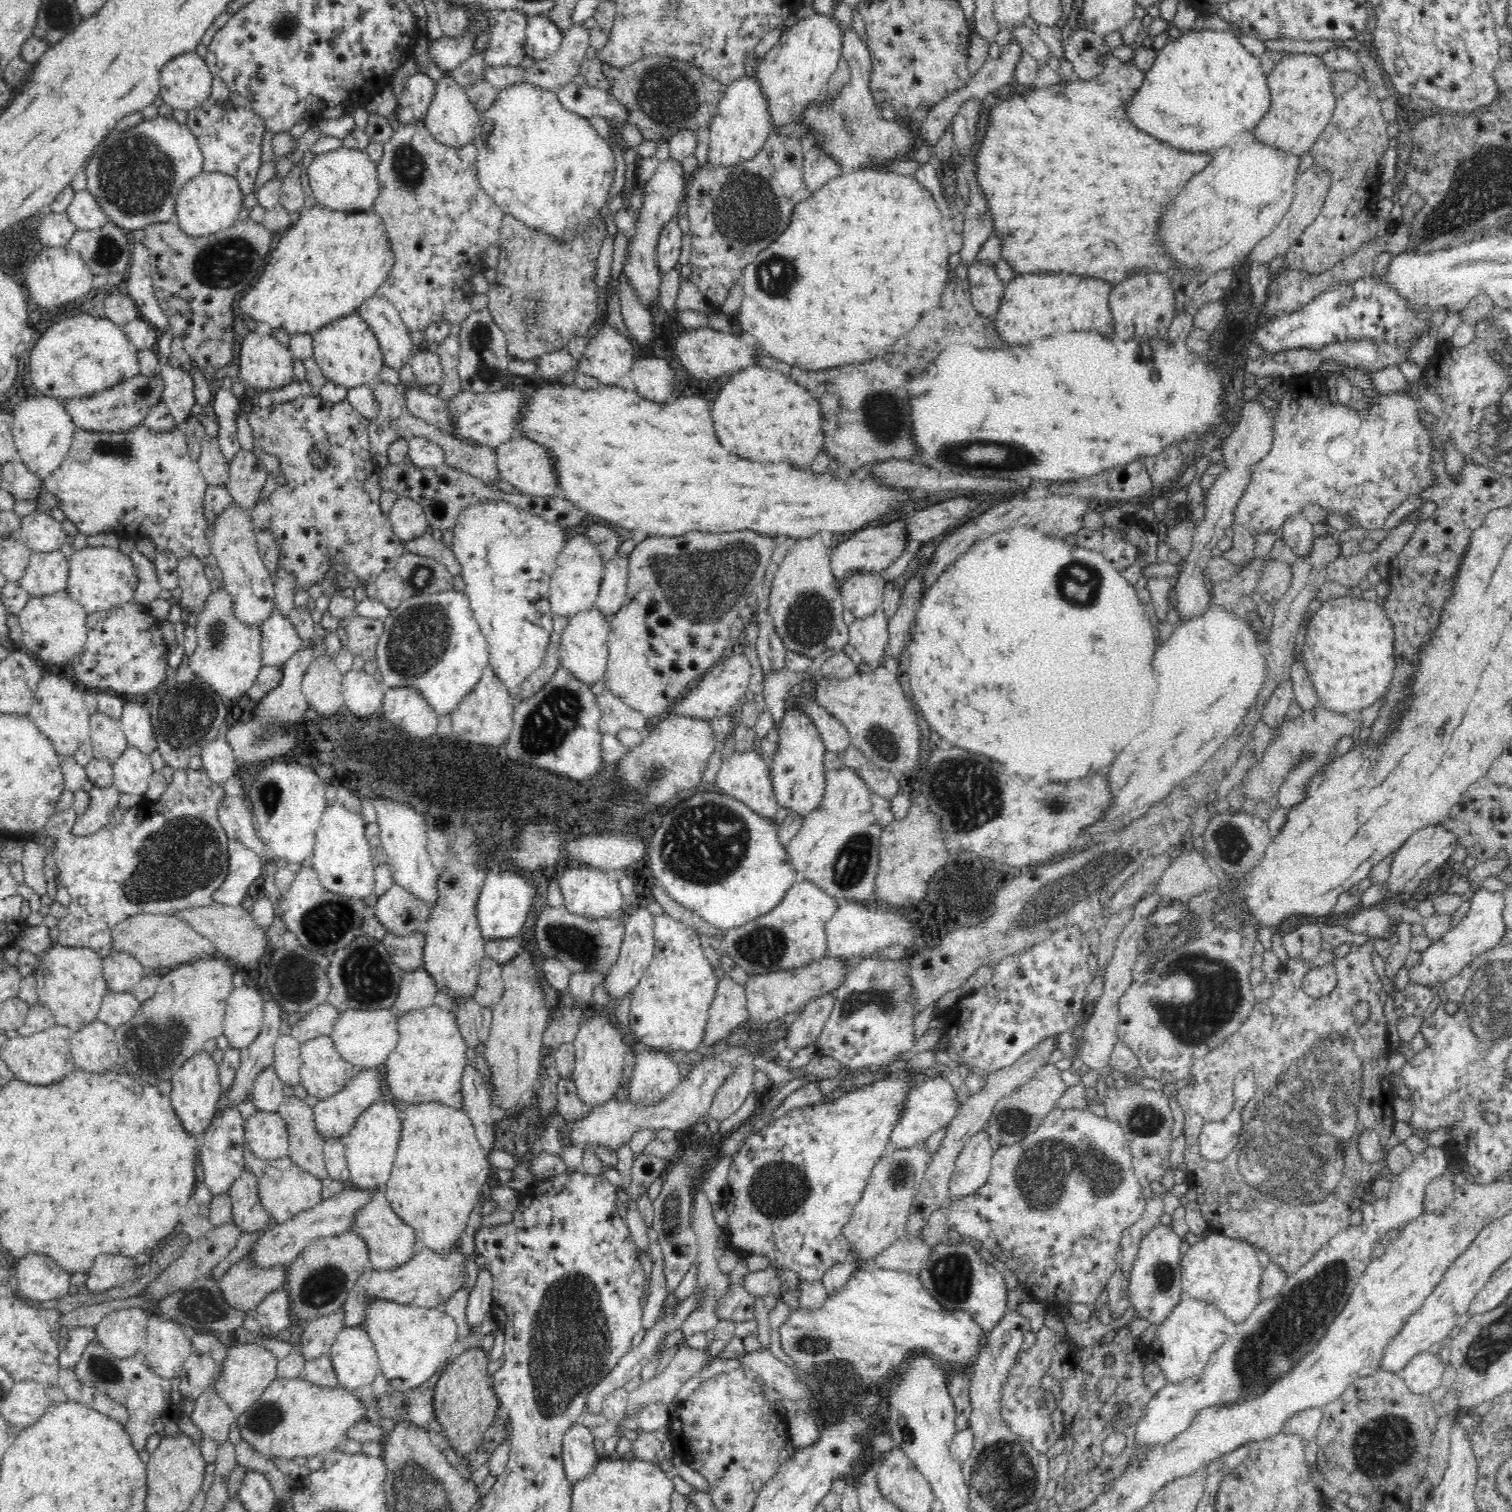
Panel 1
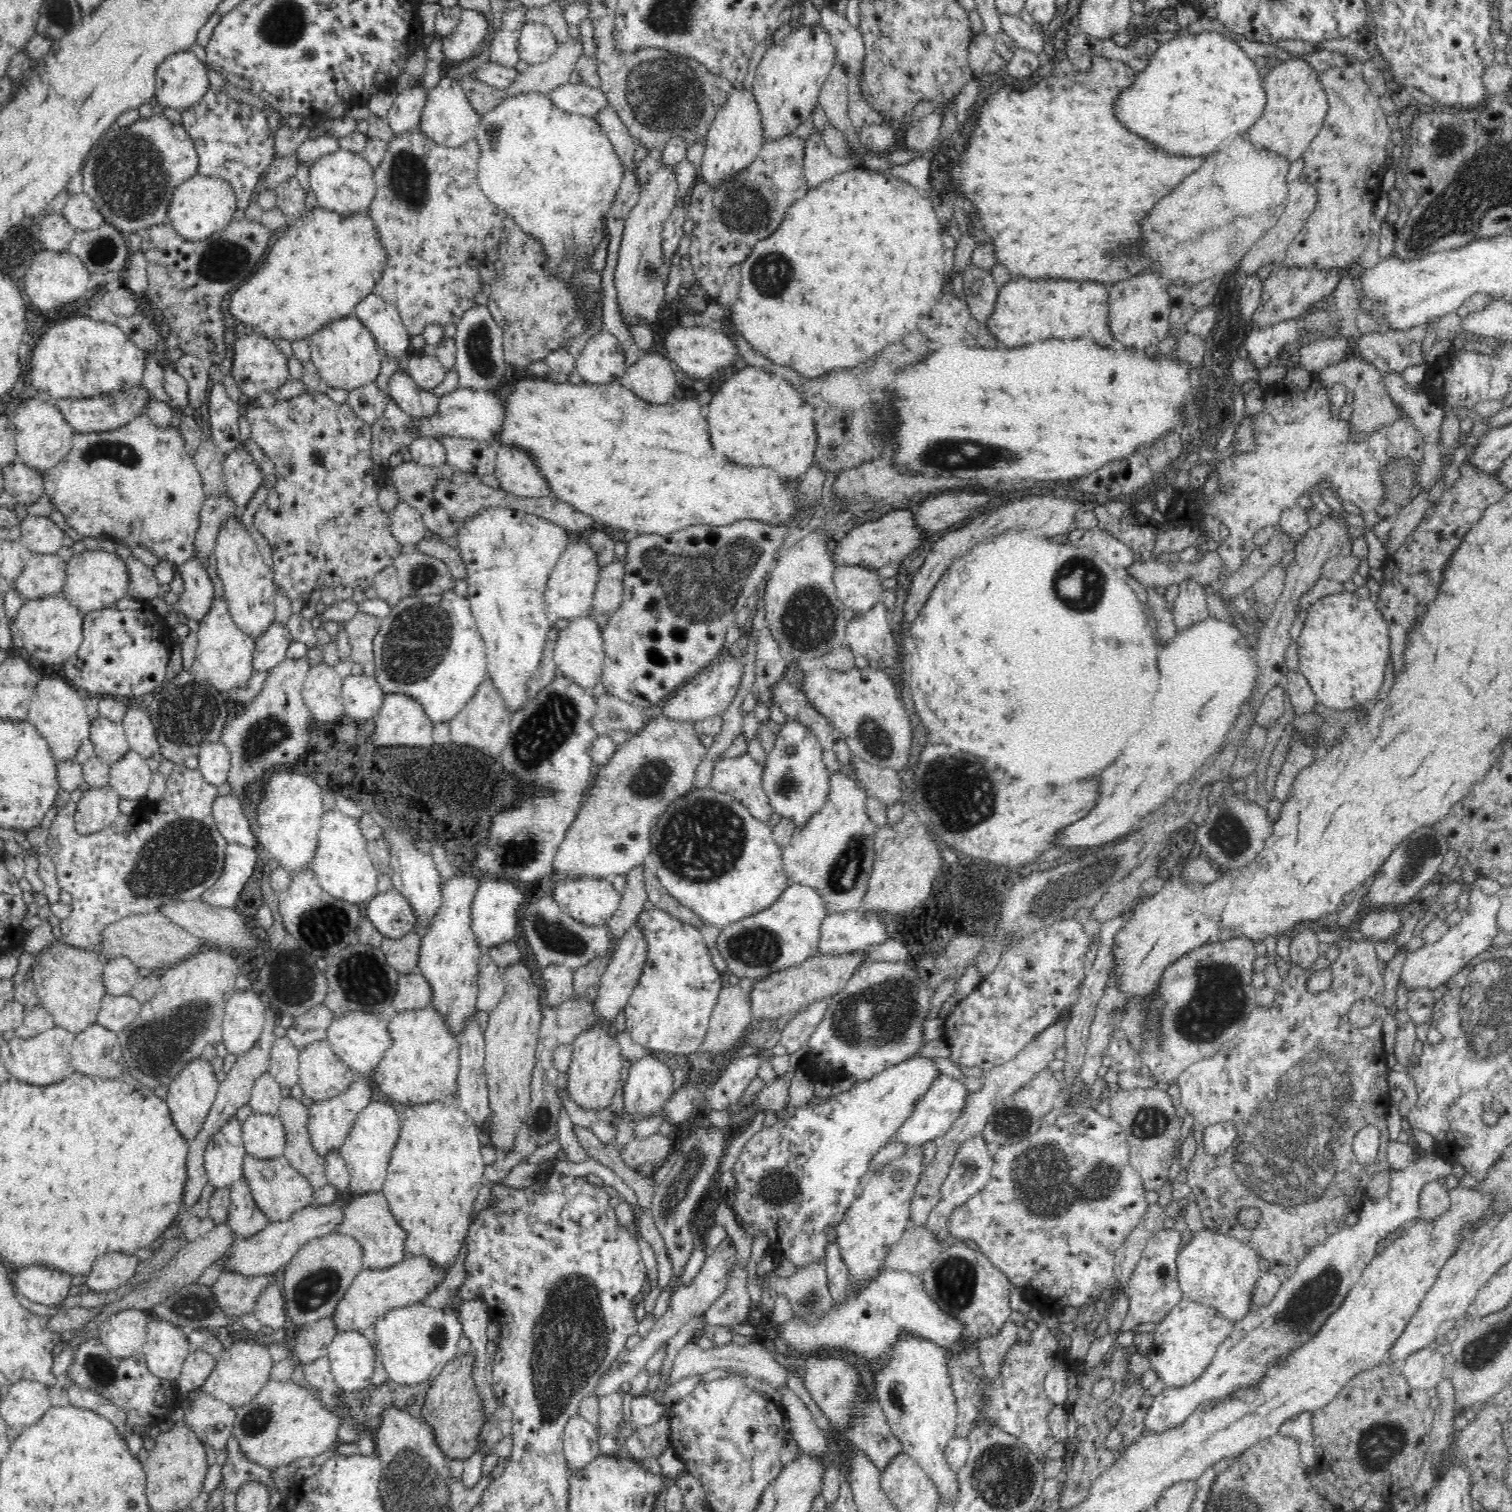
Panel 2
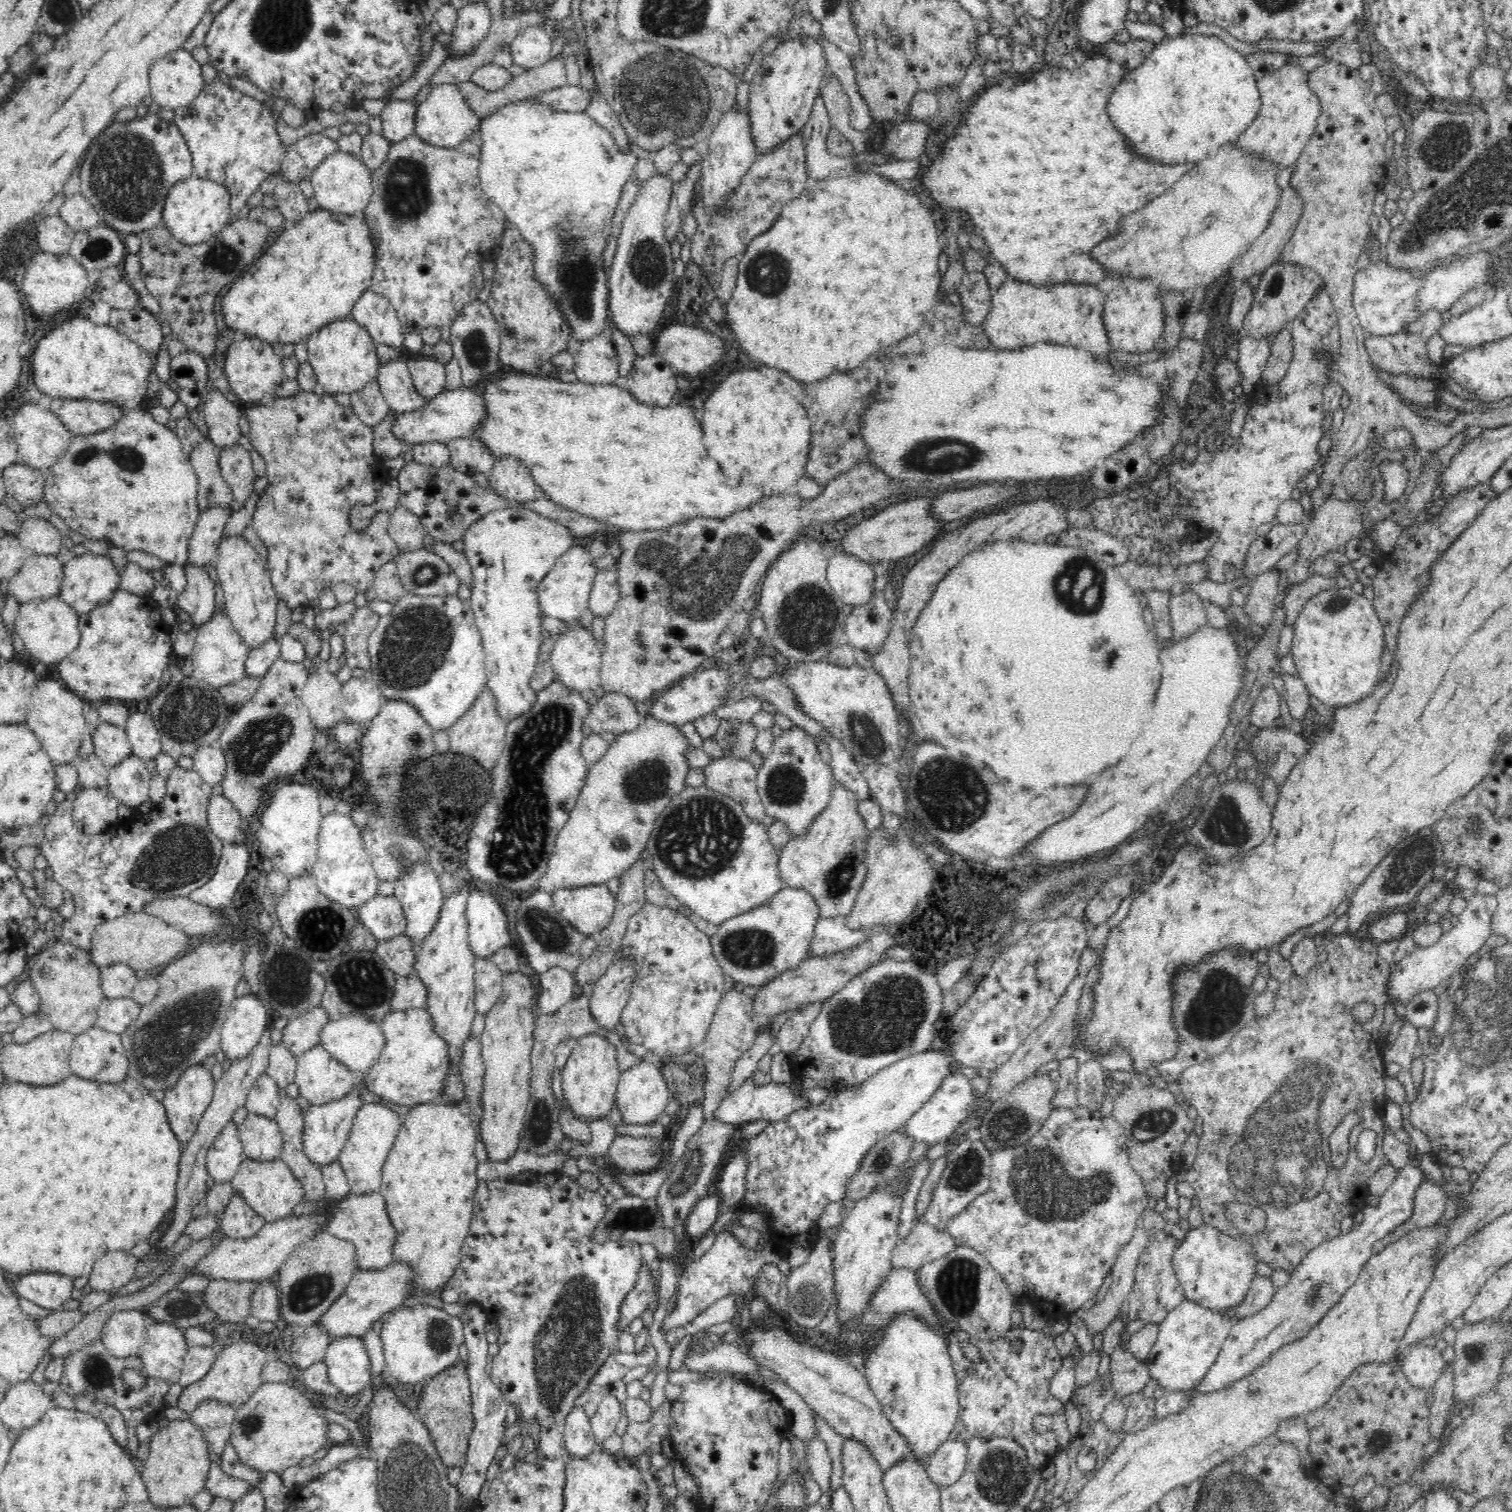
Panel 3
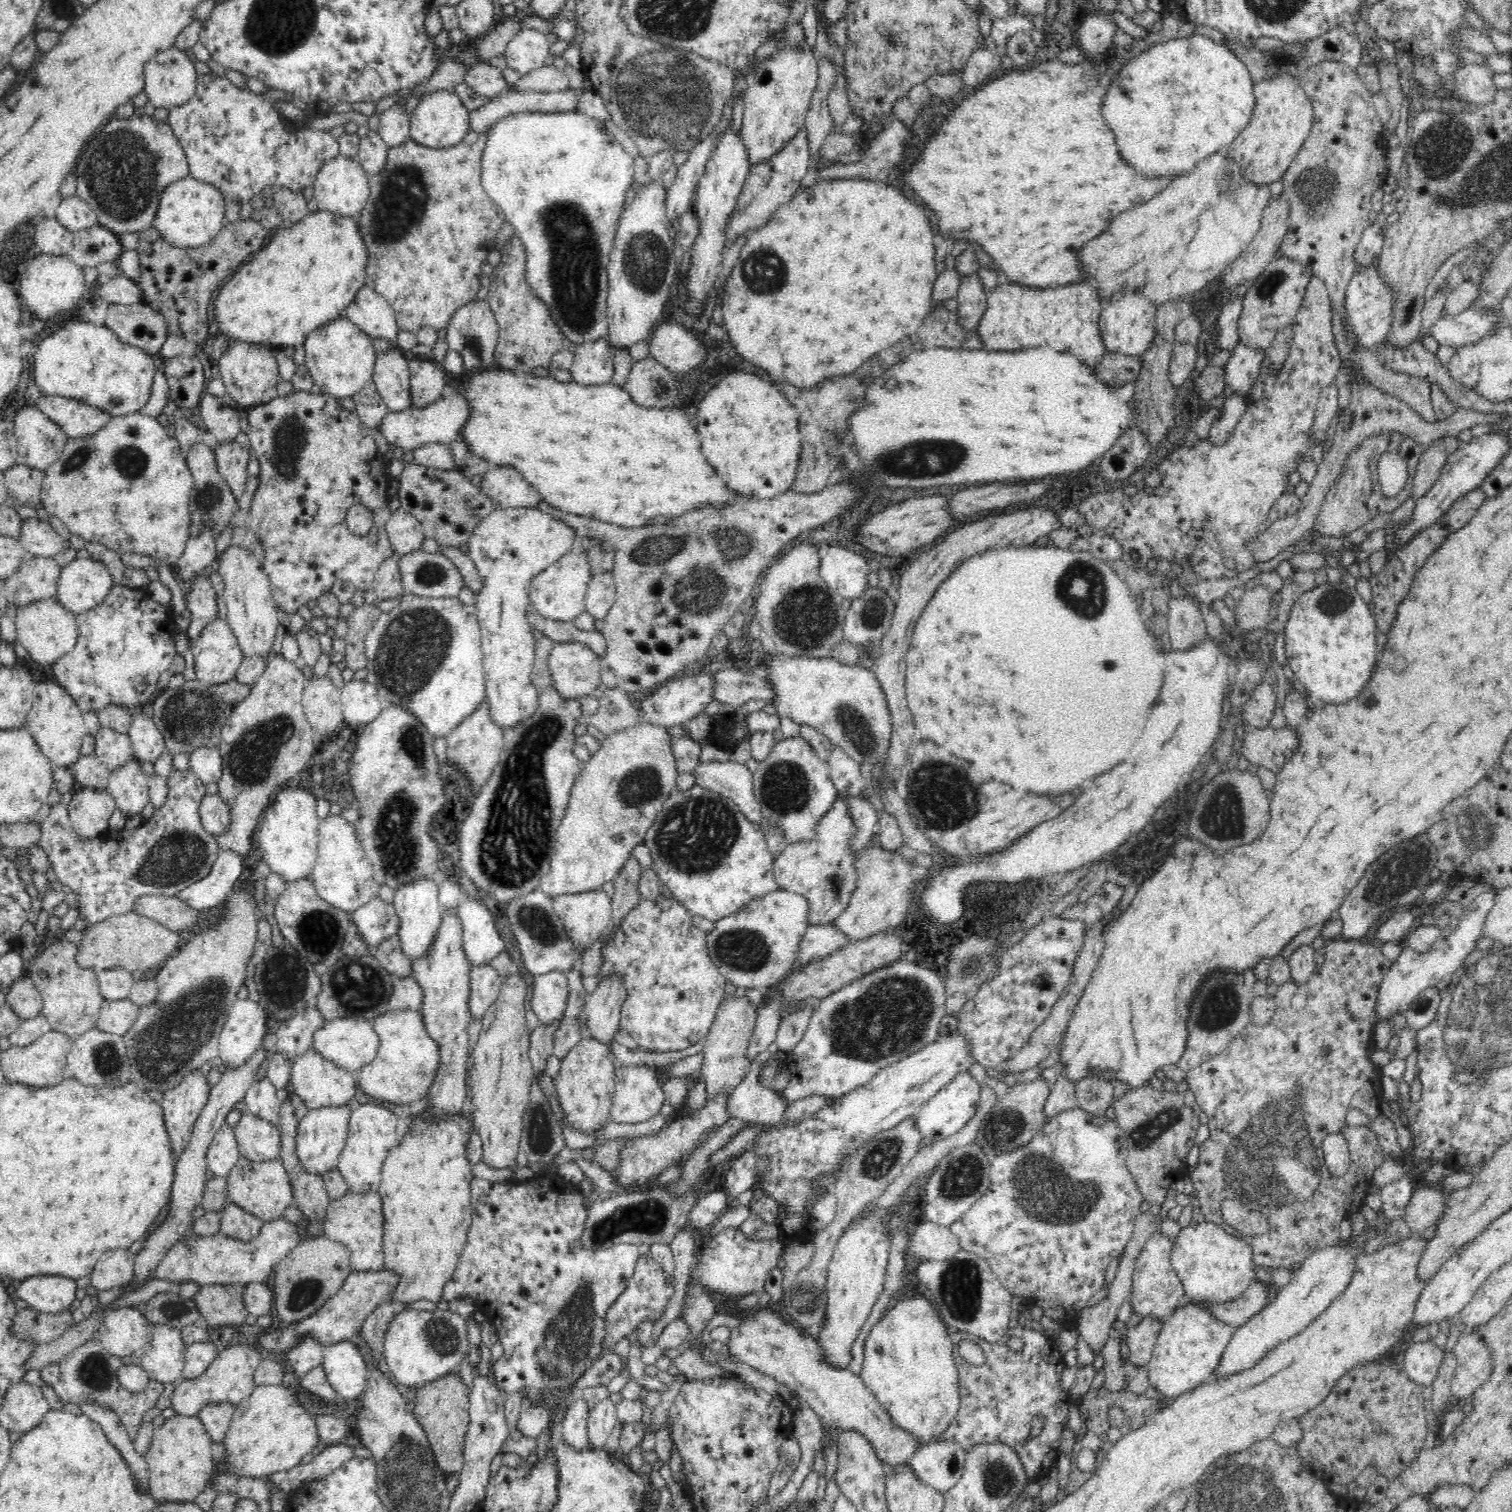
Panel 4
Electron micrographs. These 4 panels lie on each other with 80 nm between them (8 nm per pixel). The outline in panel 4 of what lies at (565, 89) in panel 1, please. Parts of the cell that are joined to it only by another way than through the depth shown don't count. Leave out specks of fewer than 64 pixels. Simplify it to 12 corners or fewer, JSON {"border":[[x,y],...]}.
{"border":[[509,90],[470,113],[487,134],[517,112],[575,111],[579,94]]}

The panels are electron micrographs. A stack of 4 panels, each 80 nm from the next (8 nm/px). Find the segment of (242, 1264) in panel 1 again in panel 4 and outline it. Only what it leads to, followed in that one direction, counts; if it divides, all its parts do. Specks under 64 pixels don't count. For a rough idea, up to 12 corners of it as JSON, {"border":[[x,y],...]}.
{"border":[[242,1283],[202,1285],[192,1297],[201,1323],[243,1324]]}

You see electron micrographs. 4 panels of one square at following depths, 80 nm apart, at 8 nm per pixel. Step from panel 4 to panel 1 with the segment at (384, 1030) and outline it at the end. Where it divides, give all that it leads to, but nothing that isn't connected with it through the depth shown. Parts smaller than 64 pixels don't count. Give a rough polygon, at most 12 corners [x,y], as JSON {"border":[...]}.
{"border":[[435,1004],[398,1018],[384,1065],[404,1104],[460,1108],[466,1041]]}

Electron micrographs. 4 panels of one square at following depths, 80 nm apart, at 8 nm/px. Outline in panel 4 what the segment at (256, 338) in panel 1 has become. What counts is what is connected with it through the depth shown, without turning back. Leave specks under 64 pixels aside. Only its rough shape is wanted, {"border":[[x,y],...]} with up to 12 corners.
{"border":[[233,340],[218,360],[235,406],[280,382],[274,349]]}

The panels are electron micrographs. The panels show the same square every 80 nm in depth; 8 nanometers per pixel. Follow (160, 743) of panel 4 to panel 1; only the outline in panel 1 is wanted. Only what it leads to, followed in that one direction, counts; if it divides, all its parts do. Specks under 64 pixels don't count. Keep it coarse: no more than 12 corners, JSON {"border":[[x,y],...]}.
{"border":[[127,701],[120,720],[129,747],[157,750],[148,708]]}

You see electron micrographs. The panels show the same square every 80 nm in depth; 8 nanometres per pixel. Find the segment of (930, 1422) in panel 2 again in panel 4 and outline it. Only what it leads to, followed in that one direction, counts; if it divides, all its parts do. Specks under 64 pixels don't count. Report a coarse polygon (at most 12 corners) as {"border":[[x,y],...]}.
{"border":[[916,1290],[864,1346],[860,1378],[919,1446],[956,1416],[951,1332]]}

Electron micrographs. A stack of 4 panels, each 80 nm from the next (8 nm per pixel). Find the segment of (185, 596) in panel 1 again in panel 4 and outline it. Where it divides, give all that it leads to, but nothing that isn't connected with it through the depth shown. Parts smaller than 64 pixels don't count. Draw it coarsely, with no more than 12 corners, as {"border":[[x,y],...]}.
{"border":[[203,574],[192,579],[185,603],[193,642],[218,618],[216,592]]}

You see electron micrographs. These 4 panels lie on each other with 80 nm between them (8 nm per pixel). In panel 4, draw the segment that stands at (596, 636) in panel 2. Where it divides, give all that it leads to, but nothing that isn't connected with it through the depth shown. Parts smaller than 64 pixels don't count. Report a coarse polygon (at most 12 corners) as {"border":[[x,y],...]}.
{"border":[[557,642],[551,686],[578,700],[601,684],[601,658],[584,643]]}

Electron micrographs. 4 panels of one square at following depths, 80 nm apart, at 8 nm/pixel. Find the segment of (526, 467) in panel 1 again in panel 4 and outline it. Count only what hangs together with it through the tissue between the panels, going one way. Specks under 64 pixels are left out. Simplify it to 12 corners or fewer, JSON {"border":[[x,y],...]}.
{"border":[[512,465],[492,466],[480,489],[500,509],[536,508],[540,492]]}

